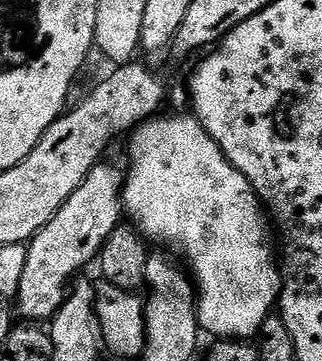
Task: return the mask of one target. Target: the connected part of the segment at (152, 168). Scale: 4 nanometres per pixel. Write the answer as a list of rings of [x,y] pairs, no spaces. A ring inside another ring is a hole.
[[[189,113],[182,119],[161,118],[146,119],[128,136],[129,167],[124,172],[124,214],[133,218],[132,226],[150,244],[172,249],[187,264],[195,284],[197,321],[202,332],[210,331],[217,335],[213,337],[218,340],[252,340],[260,334],[265,319],[278,306],[282,281],[278,260],[273,260],[275,243],[269,240],[270,224],[261,199],[251,181],[231,165],[221,152],[221,146],[210,137],[207,129],[203,129],[197,118]]]

